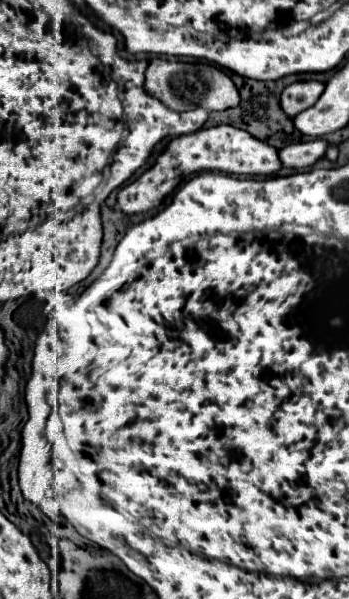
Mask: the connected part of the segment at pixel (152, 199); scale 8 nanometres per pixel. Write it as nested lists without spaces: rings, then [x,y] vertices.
[[[231,125],[199,129],[191,135],[171,139],[163,149],[163,153],[157,155],[155,165],[149,167],[137,181],[119,191],[117,205],[127,215],[149,211],[161,205],[161,201],[183,181],[183,177],[197,171],[221,171],[231,175],[273,175],[279,167],[281,163],[277,149],[251,137],[243,129],[235,129]]]

